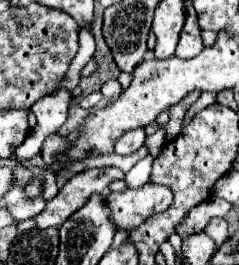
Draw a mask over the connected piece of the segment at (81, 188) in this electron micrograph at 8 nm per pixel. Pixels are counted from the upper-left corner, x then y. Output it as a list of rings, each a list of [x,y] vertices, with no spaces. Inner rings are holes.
[[[100,167],[100,169],[88,169],[82,173],[76,173],[70,177],[58,191],[54,199],[50,199],[42,213],[34,217],[36,227],[48,229],[48,227],[60,227],[76,209],[80,209],[88,197],[98,191],[104,193],[112,179],[122,179],[124,173],[118,167]]]

